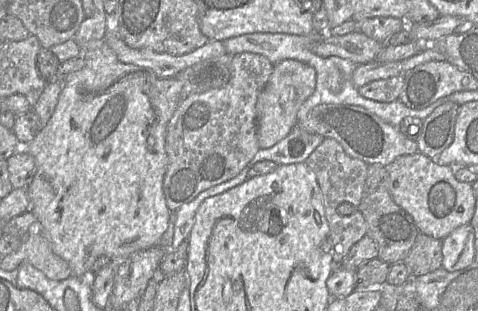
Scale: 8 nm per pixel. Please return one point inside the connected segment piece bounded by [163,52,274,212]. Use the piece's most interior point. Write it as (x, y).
(211, 136)

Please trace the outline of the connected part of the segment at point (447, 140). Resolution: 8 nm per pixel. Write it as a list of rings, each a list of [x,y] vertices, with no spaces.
[[[447,101],[423,120],[421,132],[416,139],[418,152],[436,159],[450,146],[459,107],[456,103]]]

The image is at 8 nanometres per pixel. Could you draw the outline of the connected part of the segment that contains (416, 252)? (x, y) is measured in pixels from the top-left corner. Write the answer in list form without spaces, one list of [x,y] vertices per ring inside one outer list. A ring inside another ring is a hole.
[[[418,233],[404,259],[412,276],[420,276],[442,267],[442,240]]]

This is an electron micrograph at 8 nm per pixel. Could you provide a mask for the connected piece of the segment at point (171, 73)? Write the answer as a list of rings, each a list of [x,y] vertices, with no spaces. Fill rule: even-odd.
[[[110,24],[104,40],[121,62],[139,66],[158,78],[175,77],[188,67],[227,53],[223,41],[219,40],[209,40],[202,47],[183,55],[159,53],[150,48],[136,49],[127,45],[110,27]]]

